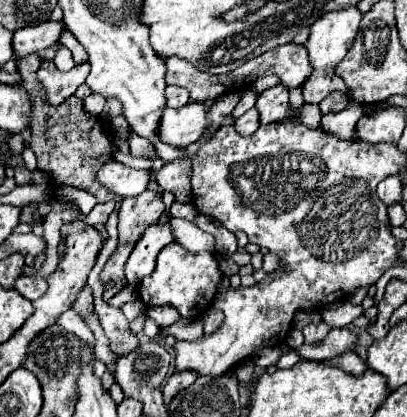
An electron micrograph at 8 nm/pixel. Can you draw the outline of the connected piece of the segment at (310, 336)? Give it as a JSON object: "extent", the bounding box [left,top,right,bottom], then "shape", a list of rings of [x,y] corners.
{"extent":[302,321,332,345],"shape":[[[320,321],[320,323],[316,323],[316,325],[314,325],[314,323],[306,325],[306,327],[302,329],[302,333],[304,333],[304,343],[314,345],[314,343],[322,341],[330,329],[332,329],[332,327],[330,327],[328,323],[324,323],[324,321]]]}

